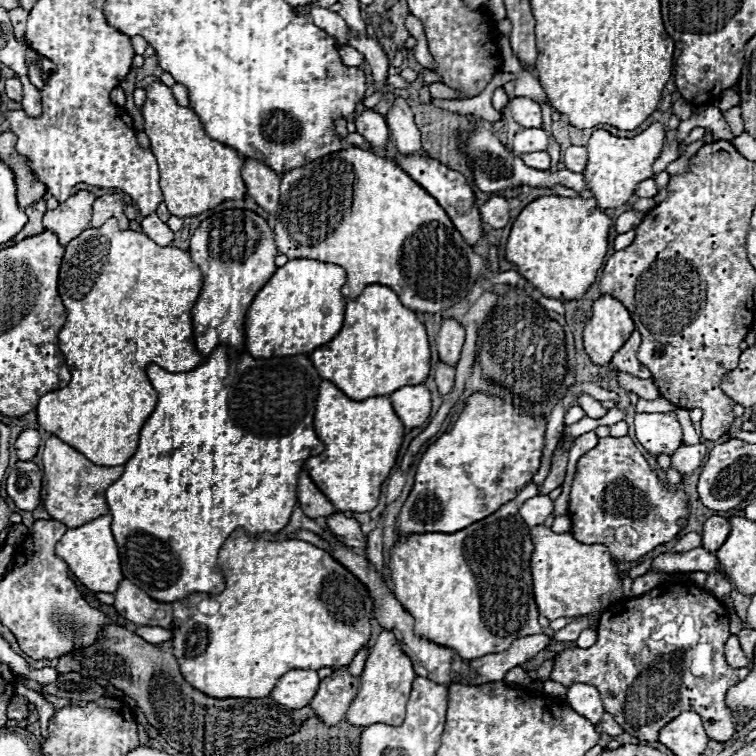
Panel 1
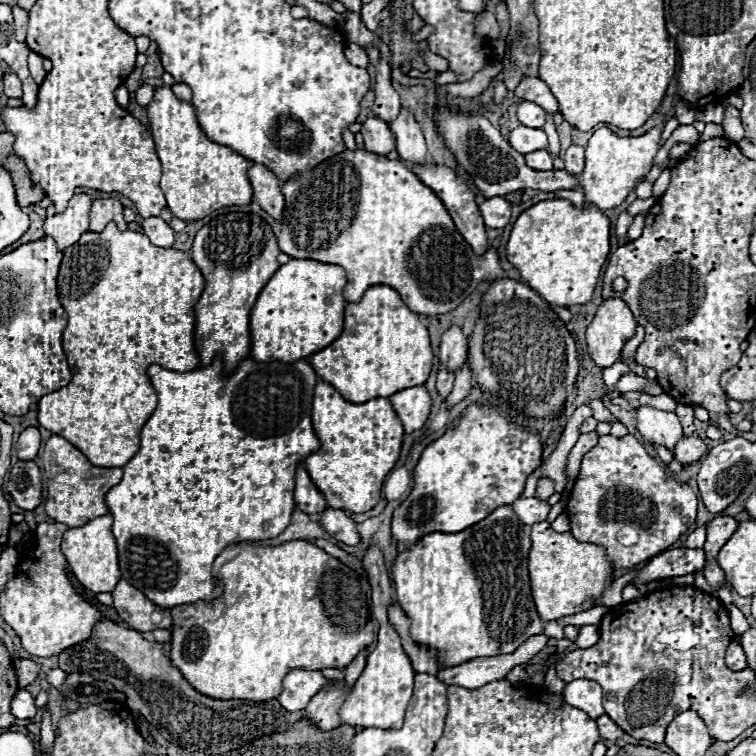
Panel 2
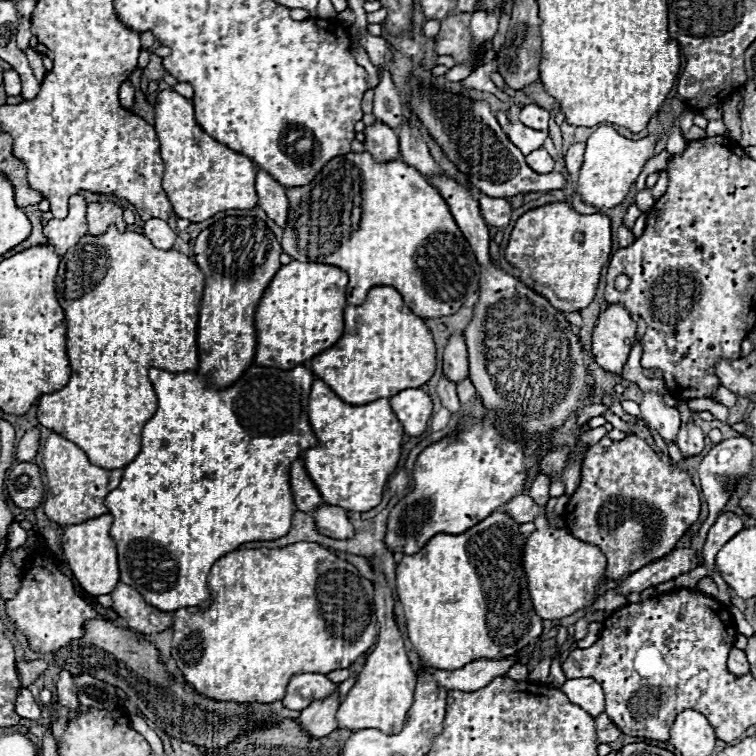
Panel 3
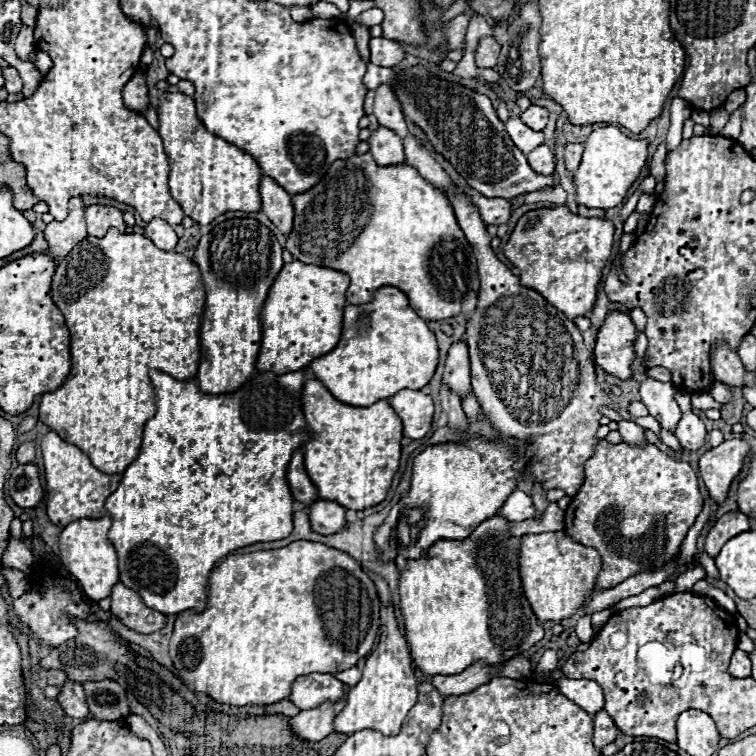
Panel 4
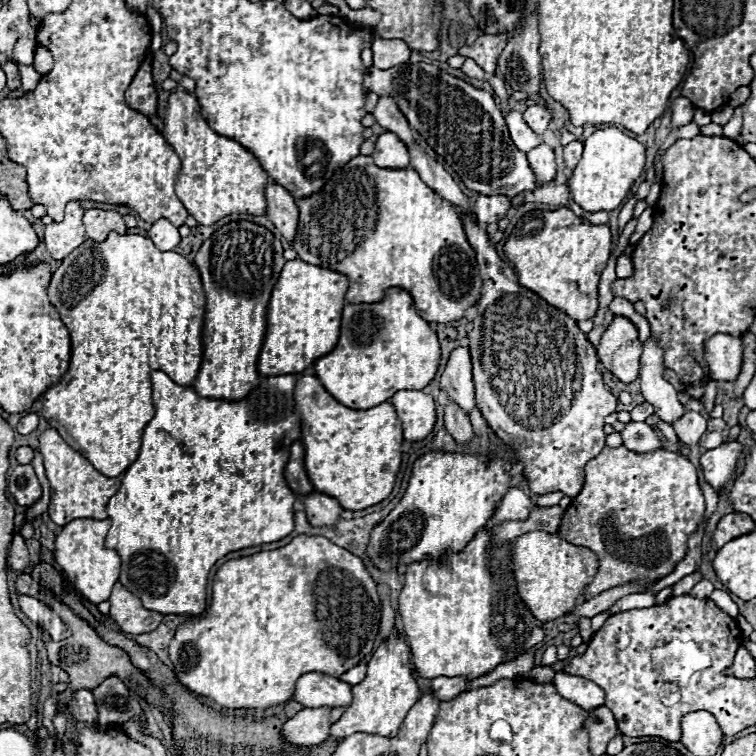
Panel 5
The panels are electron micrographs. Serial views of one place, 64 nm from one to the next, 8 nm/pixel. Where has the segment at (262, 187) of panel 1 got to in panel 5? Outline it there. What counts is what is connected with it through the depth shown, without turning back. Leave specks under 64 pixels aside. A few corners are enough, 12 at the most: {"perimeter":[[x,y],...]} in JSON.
{"perimeter":[[278,184],[266,186],[266,216],[294,242],[296,200]]}

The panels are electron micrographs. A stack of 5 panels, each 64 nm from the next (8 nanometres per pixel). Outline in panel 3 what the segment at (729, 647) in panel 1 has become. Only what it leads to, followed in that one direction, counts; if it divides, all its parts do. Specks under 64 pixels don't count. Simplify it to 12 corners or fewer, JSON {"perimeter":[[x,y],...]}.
{"perimeter":[[730,650],[728,670],[736,676],[750,672],[744,650]]}

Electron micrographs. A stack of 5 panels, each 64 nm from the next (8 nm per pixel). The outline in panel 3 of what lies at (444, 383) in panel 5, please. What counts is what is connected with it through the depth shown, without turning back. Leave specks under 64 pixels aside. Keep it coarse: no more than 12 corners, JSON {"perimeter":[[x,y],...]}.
{"perimeter":[[450,336],[444,376],[456,384],[468,378],[464,336]]}

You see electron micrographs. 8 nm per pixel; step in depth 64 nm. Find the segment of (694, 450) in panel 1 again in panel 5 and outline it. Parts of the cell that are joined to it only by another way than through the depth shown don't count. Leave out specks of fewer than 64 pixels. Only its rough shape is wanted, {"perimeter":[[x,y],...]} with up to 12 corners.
{"perimeter":[[700,412],[672,422],[680,442],[694,446],[706,432]]}

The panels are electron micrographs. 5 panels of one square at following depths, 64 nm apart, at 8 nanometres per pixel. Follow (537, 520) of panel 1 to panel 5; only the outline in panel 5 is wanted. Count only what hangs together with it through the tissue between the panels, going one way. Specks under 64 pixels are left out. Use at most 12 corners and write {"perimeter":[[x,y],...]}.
{"perimeter":[[510,488],[496,506],[494,518],[524,520],[532,500]]}

